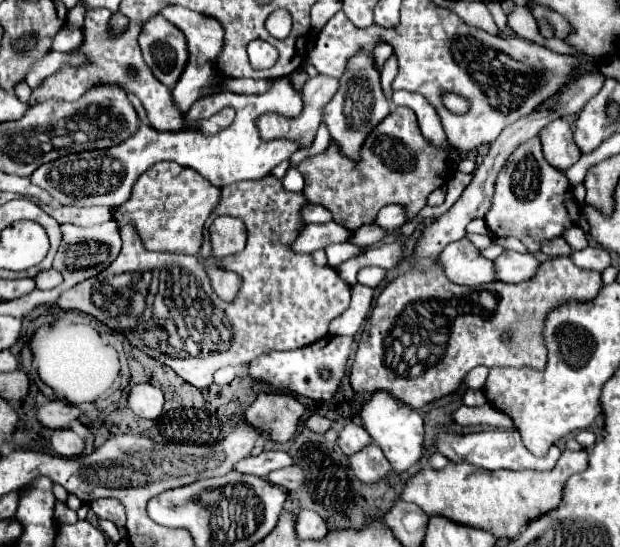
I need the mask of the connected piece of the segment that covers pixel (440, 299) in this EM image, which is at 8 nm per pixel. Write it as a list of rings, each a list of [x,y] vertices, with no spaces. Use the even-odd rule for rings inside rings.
[[[555,257],[543,261],[539,265],[539,273],[535,273],[531,281],[521,281],[519,285],[493,281],[487,285],[463,287],[447,281],[439,265],[433,265],[423,275],[417,271],[409,271],[391,281],[377,297],[375,307],[365,321],[361,341],[357,345],[357,355],[351,369],[351,385],[363,397],[377,389],[385,389],[397,399],[401,399],[405,405],[419,409],[433,399],[455,391],[461,385],[463,377],[477,365],[545,369],[547,349],[541,341],[541,329],[547,309],[555,307],[565,299],[589,301],[599,293],[601,287],[601,273],[579,269],[569,257]],[[507,329],[513,331],[511,343],[501,341],[501,333]]]

